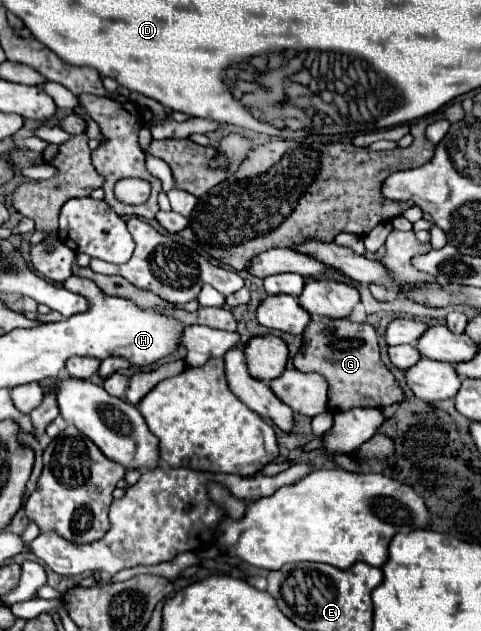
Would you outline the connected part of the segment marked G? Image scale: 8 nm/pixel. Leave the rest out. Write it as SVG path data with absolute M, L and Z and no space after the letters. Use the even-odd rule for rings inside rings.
M320 318L312 320L302 336L302 348L292 362L300 372L318 372L328 380L330 410L350 410L356 406L386 408L404 400L400 384L380 360L378 336L370 324L358 324L350 318Z

